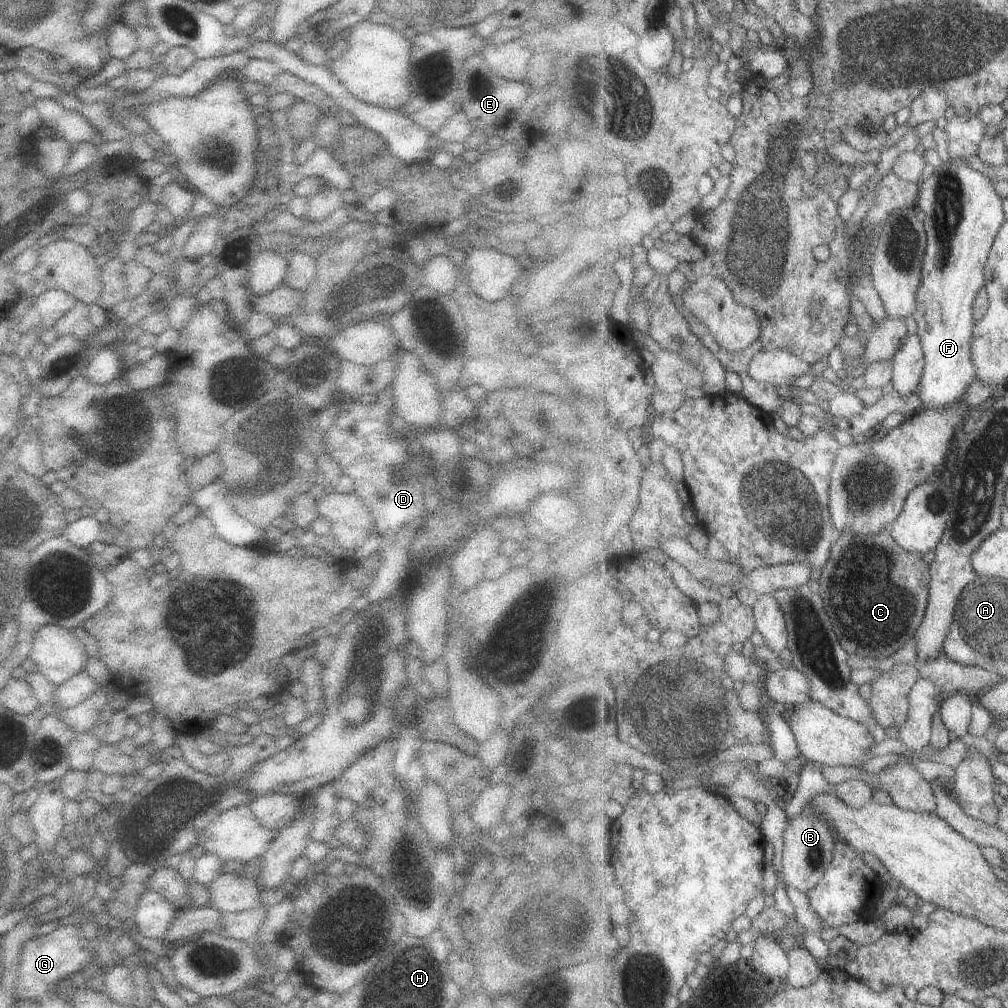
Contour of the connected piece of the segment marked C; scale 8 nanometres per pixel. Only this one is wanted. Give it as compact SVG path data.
M886 528L880 534L854 535L848 532L841 534L832 550L832 558L822 570L820 593L826 600L828 614L834 622L844 648L854 655L863 658L892 658L894 655L905 656L919 632L931 601L931 564L926 564L920 552L904 550Z

